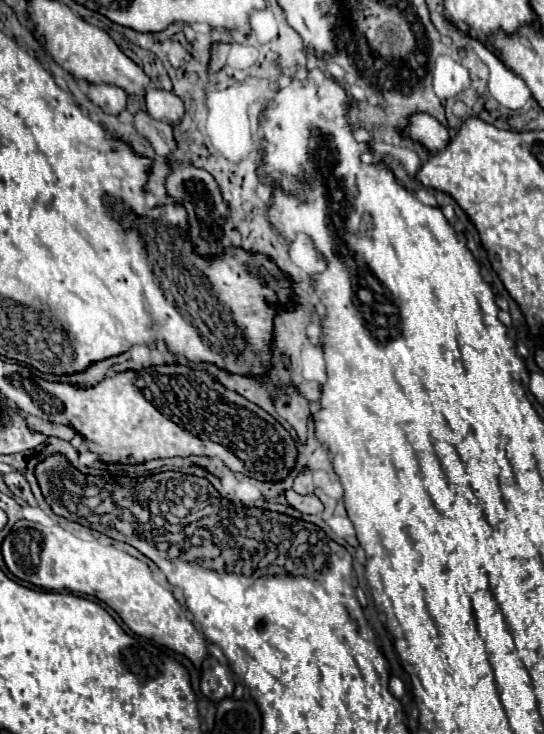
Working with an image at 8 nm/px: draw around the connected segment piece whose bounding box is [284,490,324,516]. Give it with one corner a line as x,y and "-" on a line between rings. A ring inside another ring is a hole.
288,490
284,496
286,496
288,504
294,506
302,514
314,514
314,516
318,516
318,514
324,512
324,506
322,506
318,496
298,496
294,490

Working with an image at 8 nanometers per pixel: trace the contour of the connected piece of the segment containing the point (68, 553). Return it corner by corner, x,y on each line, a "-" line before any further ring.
18,520
2,542
2,556
16,578
44,590
68,590
72,594
98,598
108,604
134,634
184,654
196,668
200,668
202,660
208,656
204,636
188,620
188,614
172,592
154,580
148,564
110,544
104,546
98,540
80,540
62,528
44,528
30,520

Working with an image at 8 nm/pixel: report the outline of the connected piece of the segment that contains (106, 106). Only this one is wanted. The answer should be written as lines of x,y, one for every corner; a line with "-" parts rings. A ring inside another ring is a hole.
88,84
88,98
106,114
120,114
126,108
128,94
112,84

